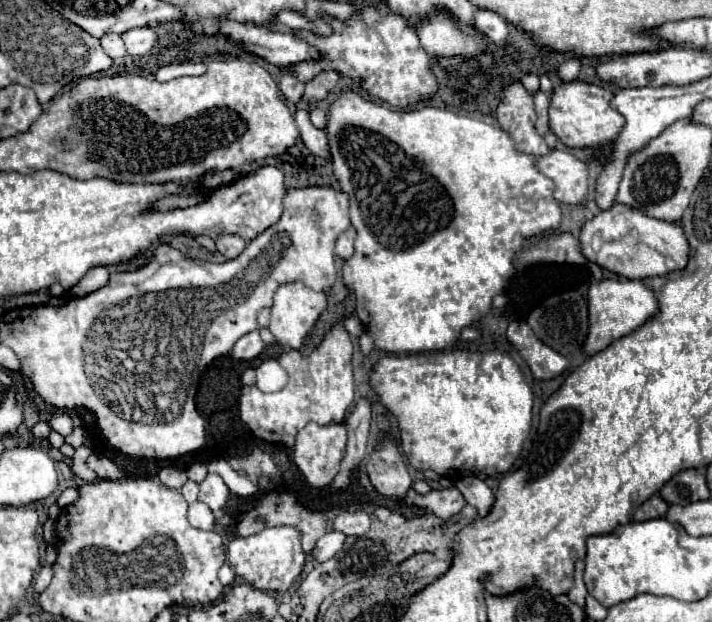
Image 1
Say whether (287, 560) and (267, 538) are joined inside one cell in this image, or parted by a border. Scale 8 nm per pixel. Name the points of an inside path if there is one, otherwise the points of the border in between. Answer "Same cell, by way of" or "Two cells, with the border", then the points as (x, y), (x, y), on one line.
Same cell, by way of (279, 548)

